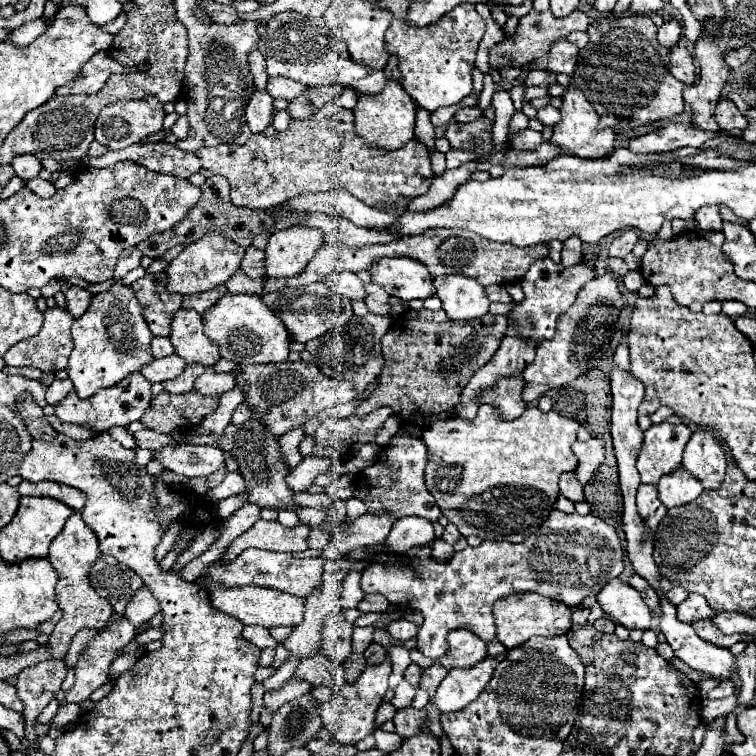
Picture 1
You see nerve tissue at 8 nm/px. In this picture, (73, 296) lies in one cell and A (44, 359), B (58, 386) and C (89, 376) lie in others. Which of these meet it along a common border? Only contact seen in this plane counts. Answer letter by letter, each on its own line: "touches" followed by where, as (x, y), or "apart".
A: touches (70, 314)
B: apart
C: touches (86, 309)

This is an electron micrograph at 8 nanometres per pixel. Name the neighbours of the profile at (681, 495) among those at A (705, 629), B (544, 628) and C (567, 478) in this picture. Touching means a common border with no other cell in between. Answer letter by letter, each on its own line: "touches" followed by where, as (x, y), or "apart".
A: apart
B: apart
C: apart

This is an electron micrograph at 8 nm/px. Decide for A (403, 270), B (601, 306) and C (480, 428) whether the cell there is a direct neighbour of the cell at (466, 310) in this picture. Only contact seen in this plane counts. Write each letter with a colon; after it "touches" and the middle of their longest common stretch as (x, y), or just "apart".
A: touches (433, 285)
B: apart
C: apart

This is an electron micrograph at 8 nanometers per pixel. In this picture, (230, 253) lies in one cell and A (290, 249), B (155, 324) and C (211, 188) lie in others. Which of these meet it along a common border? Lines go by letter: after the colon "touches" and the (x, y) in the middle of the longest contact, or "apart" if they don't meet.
A: apart
B: touches (167, 288)
C: touches (221, 235)

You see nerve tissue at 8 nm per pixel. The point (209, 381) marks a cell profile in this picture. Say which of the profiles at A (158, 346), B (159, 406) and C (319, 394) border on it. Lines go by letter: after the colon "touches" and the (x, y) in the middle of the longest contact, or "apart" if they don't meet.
A: apart
B: touches (204, 394)
C: touches (235, 377)

